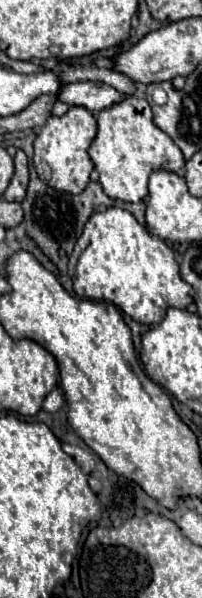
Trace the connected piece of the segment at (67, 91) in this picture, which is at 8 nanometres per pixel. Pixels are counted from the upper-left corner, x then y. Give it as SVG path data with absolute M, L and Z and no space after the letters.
M84 81L84 83L66 83L60 87L56 93L56 99L66 103L66 105L80 105L86 107L92 113L98 113L118 101L122 101L126 95L114 91L114 87L106 83L94 83L94 81Z

